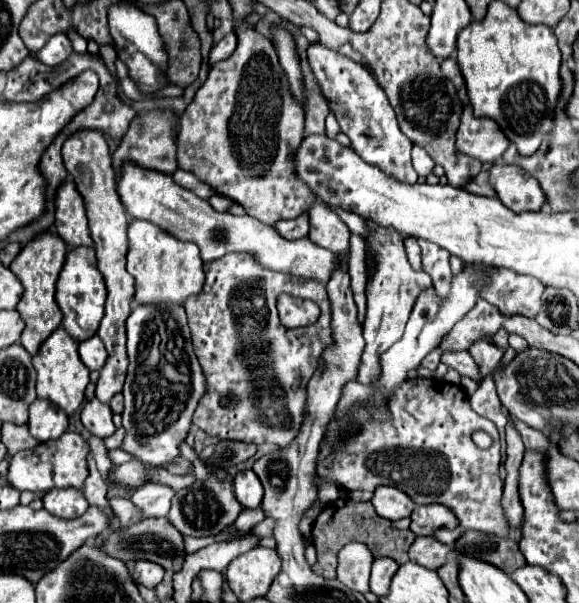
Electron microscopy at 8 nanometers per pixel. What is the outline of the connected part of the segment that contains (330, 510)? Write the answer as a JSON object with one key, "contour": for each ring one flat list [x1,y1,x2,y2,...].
{"contour":[[338,498,336,502,330,502,324,506,320,516,316,518,312,526,312,544,318,552,318,562,312,566,312,570,318,576,324,578,336,578,334,566,336,566,336,554,338,550,348,542,362,542,366,544,372,554,378,556,390,556,400,564,408,562,408,548,414,542,416,534,412,530,394,530,390,528,390,522,386,518,380,518,374,508,366,508,370,502,352,502,350,498]]}

